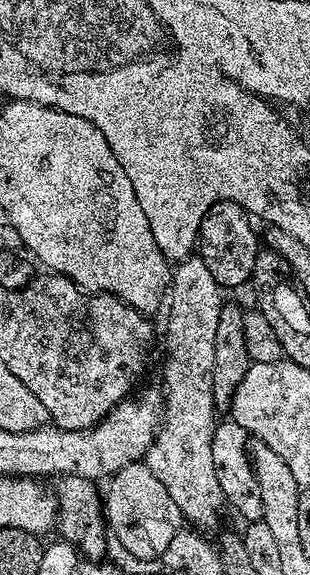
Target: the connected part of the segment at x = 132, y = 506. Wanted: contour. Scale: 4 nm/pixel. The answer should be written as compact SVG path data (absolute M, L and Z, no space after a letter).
M144 460L126 464L107 479L106 486L108 494L106 490L102 501L111 537L120 541L122 548L134 556L159 559L182 529L180 509L178 504L174 504L170 492L166 492L166 487L160 483L158 476L154 476L154 472L150 472Z

